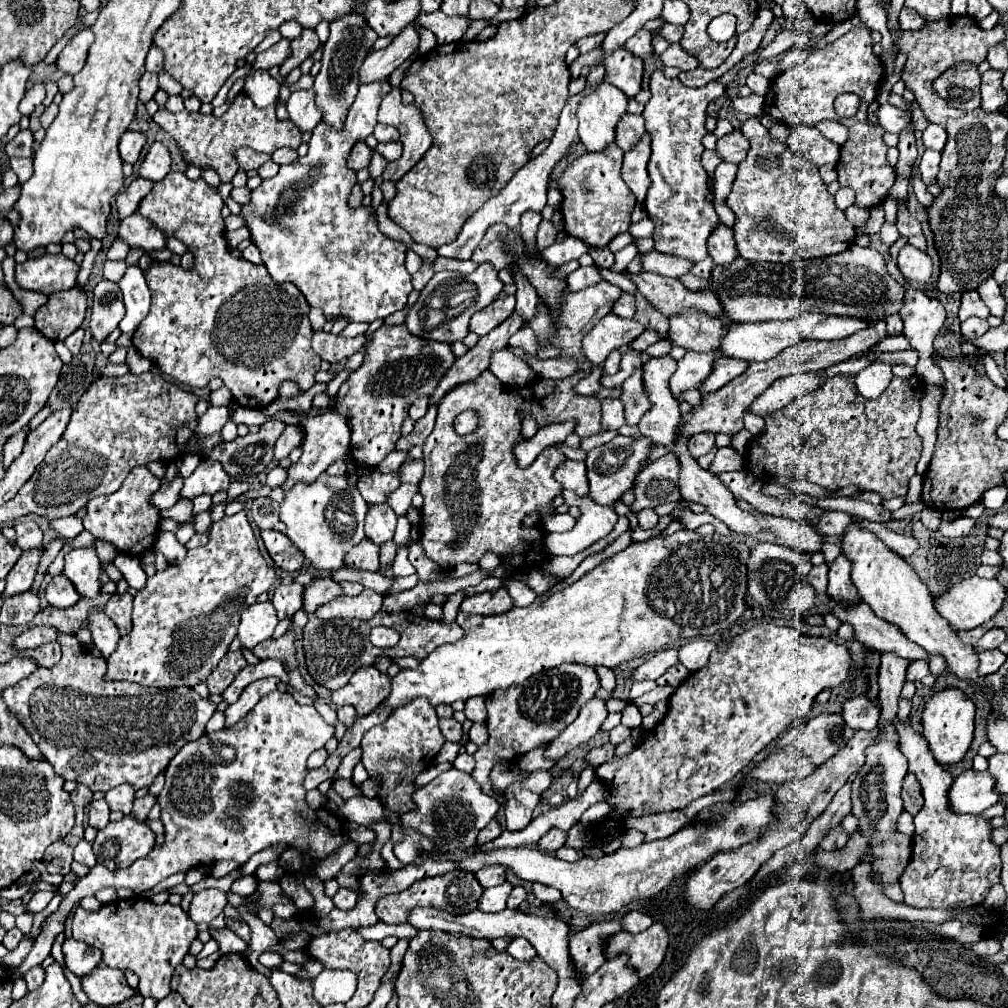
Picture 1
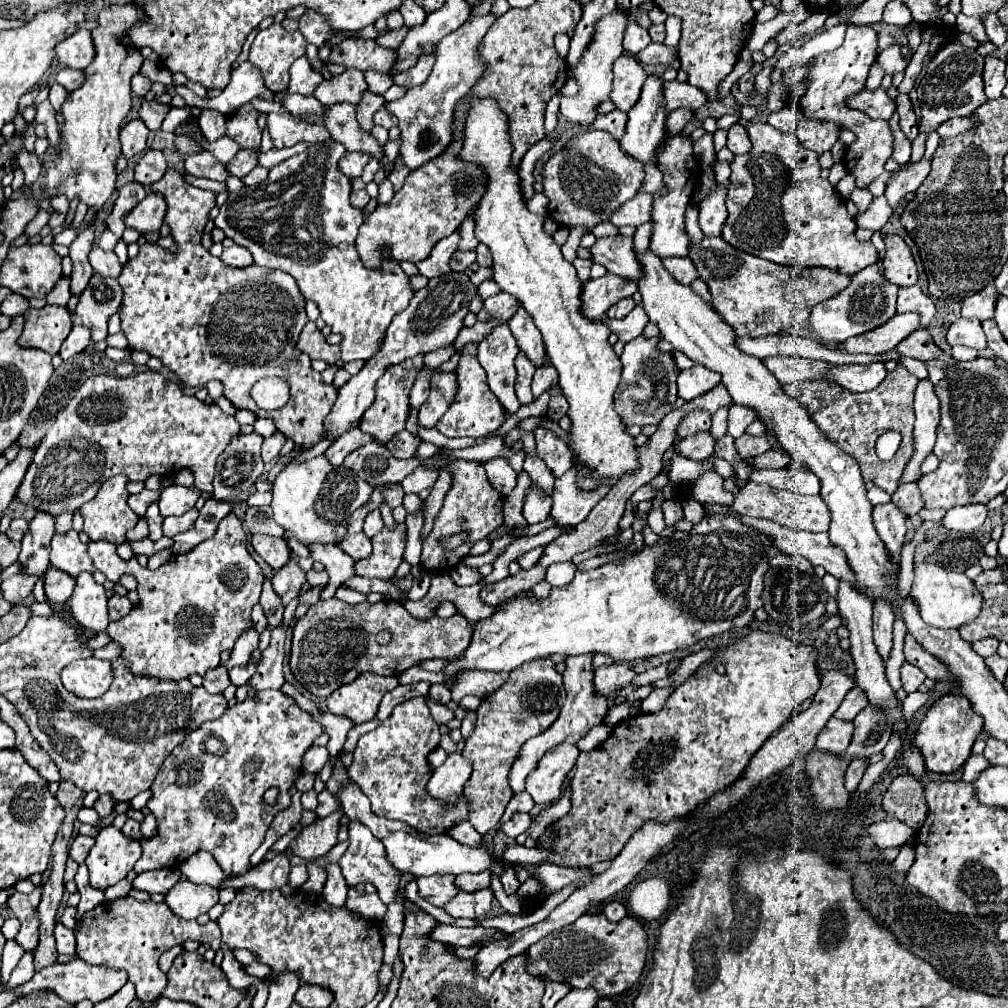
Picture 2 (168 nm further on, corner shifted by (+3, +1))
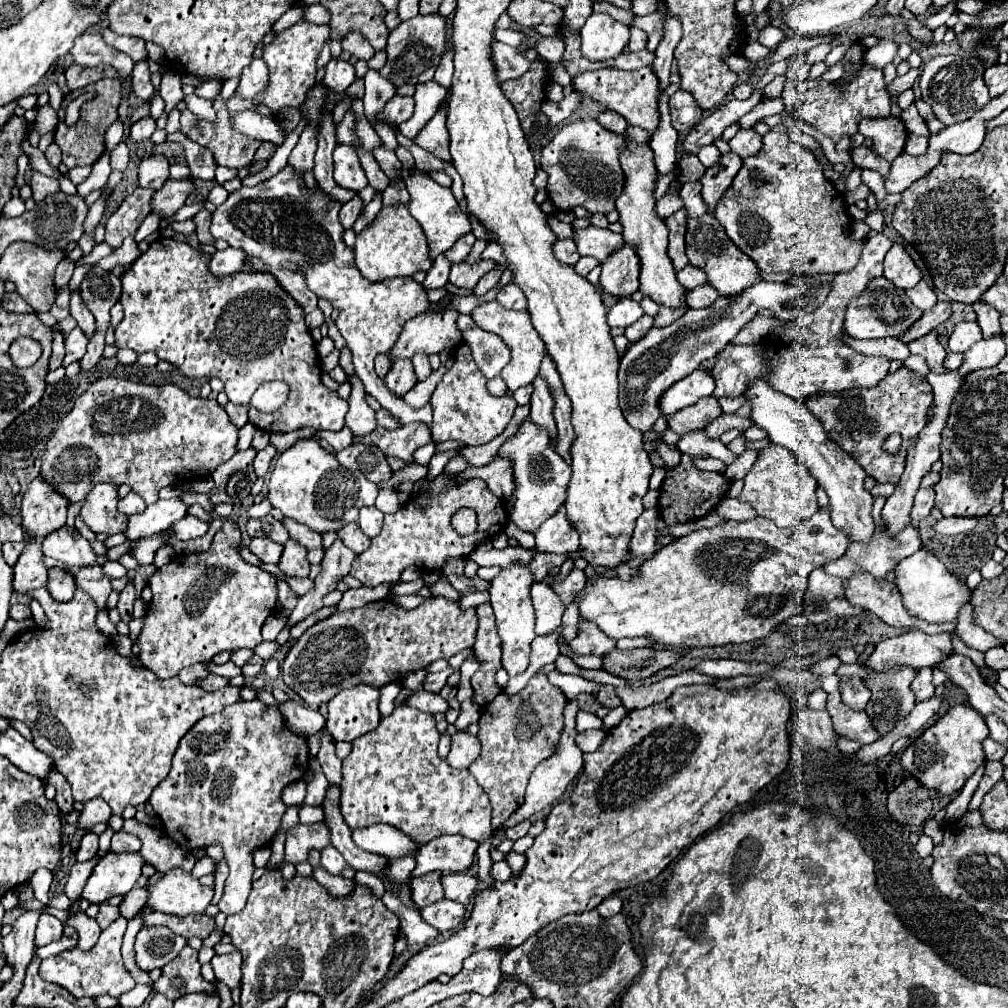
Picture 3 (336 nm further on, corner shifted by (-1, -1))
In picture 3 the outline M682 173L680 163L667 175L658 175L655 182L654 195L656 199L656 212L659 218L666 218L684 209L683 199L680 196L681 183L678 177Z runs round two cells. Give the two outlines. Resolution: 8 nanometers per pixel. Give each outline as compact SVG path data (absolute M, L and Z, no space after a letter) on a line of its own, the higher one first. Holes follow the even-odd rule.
M680 163L676 165L676 168L672 170L674 178L669 183L669 188L663 193L661 199L656 201L656 212L659 218L665 221L666 218L684 209L683 199L680 196L681 183L678 181L678 177L682 173Z
M670 173L667 175L658 175L658 178L655 182L655 190L654 190L656 201L659 201L663 193L667 191L667 188L669 188L669 183L672 181L673 178L674 173Z

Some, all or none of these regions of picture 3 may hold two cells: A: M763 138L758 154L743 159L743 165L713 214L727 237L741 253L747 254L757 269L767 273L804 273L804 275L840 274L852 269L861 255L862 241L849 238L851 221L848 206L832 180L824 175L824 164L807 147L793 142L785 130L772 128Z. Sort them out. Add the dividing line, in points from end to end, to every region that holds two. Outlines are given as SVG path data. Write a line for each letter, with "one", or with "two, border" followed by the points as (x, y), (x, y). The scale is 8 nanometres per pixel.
A: one

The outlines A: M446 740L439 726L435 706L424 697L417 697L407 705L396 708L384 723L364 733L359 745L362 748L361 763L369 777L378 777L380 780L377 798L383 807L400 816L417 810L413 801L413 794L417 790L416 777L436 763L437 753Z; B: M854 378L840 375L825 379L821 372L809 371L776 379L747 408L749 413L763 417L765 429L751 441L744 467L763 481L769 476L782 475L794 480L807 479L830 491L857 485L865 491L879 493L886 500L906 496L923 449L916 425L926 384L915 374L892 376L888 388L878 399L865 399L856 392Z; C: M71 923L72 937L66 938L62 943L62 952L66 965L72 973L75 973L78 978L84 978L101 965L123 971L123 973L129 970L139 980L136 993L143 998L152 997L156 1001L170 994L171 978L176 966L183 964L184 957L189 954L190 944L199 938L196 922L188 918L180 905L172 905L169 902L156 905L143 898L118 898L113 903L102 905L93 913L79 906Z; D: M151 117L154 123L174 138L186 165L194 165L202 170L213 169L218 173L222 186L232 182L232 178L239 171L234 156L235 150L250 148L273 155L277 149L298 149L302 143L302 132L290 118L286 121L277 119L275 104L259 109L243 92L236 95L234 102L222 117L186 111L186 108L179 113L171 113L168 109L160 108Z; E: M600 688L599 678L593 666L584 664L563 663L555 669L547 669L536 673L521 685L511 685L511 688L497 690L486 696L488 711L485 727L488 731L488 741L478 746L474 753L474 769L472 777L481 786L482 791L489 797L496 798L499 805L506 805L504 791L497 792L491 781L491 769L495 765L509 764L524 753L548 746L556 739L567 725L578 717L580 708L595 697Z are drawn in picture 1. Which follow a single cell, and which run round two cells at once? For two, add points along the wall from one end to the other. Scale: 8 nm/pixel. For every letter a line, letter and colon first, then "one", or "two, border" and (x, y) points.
A: one
B: two, border (826, 379), (817, 388), (797, 396), (777, 410), (768, 412), (763, 418)
C: two, border (71, 937), (95, 946), (101, 953), (100, 962), (102, 964)
D: one
E: one

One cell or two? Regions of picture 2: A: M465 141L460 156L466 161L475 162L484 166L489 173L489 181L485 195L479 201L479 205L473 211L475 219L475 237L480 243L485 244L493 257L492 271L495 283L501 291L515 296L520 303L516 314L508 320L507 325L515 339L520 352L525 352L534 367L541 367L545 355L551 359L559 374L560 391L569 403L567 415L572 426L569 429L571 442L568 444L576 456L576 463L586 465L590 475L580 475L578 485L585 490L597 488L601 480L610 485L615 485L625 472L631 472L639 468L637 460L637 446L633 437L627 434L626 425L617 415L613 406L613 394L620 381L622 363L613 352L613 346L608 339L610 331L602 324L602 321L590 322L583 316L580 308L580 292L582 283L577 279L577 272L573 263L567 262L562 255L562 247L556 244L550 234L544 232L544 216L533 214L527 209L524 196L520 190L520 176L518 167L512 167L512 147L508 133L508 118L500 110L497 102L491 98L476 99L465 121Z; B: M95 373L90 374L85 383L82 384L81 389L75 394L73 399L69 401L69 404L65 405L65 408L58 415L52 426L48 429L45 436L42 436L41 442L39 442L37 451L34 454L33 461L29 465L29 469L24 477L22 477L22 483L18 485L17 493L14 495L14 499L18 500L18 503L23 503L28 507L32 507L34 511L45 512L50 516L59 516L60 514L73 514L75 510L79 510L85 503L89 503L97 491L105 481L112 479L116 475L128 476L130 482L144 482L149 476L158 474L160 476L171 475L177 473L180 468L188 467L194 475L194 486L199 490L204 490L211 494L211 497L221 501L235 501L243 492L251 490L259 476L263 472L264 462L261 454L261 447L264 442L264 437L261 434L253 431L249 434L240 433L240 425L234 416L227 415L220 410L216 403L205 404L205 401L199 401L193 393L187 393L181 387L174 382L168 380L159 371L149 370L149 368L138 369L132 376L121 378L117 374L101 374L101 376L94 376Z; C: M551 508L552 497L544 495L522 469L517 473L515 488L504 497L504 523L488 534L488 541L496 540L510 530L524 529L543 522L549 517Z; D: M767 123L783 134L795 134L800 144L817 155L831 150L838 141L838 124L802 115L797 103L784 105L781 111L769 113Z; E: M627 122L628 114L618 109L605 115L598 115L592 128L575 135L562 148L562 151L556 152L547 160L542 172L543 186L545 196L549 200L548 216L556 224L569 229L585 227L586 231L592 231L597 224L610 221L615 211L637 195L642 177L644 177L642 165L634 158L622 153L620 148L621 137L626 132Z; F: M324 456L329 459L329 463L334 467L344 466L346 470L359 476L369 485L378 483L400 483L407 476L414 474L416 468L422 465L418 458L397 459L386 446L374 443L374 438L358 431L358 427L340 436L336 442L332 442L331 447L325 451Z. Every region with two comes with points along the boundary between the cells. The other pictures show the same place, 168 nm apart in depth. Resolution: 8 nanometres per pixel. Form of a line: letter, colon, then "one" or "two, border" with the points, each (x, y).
A: two, border (520, 305), (524, 307), (524, 310), (532, 318), (539, 330), (546, 354)
B: two, border (240, 433), (226, 445), (216, 458), (215, 475), (211, 482), (214, 496)
C: two, border (532, 483), (522, 503), (521, 510), (522, 516), (529, 525)
D: one
E: two, border (592, 128), (608, 131), (619, 141)
F: two, border (373, 441), (368, 441), (356, 447), (343, 460), (342, 464)

